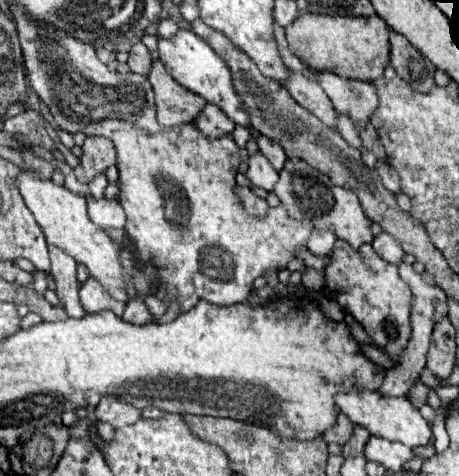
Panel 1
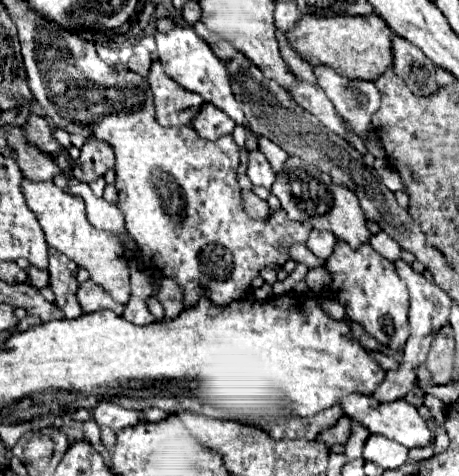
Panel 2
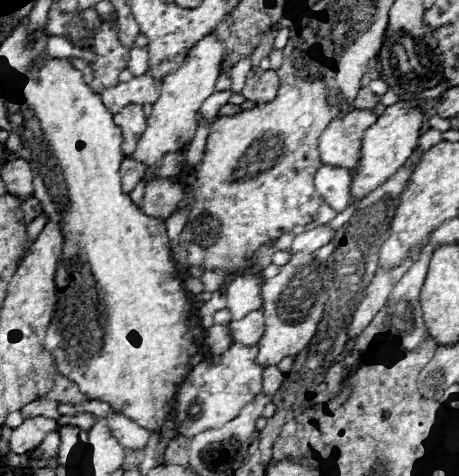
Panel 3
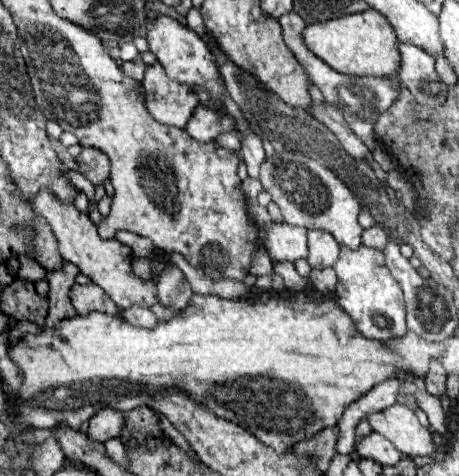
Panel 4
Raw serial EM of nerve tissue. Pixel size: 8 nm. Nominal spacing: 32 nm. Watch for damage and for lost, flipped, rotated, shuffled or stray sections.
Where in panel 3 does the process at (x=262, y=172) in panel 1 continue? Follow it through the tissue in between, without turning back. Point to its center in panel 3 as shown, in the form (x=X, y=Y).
(x=308, y=242)

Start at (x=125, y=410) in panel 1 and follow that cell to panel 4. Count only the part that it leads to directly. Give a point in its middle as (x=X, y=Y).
(x=108, y=423)

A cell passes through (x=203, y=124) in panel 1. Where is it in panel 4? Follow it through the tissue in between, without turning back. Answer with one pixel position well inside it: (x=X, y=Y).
(x=206, y=124)

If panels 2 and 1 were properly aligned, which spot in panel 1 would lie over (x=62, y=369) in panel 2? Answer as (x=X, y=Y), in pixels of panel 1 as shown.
(x=62, y=369)

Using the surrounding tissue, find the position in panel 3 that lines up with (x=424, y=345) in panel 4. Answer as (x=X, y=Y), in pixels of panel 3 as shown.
(x=185, y=455)

